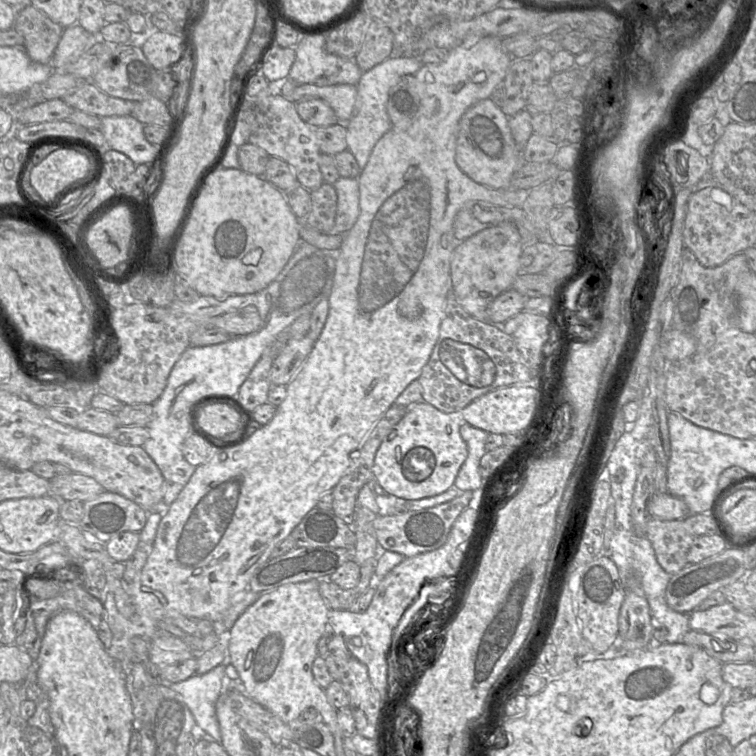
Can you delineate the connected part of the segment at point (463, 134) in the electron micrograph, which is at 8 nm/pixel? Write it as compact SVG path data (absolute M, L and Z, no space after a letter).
M490 98L470 107L462 116L456 139L456 163L472 180L492 189L508 189L522 161L507 115Z

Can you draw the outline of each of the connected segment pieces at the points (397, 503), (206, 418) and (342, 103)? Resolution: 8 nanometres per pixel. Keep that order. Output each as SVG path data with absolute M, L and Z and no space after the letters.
M453 485L445 492L435 496L417 500L405 500L391 495L383 489L381 495L375 496L375 500L379 506L379 515L393 515L402 511L414 511L433 507L454 499L462 492Z
M212 404L202 409L197 416L200 427L214 437L227 437L237 430L239 415L226 404Z
M299 84L290 97L286 98L295 103L308 99L322 99L334 110L338 121L346 123L355 113L356 95L357 86L353 84Z

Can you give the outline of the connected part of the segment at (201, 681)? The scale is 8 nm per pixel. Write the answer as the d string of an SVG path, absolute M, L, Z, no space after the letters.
M220 664L205 674L195 674L188 679L168 684L179 693L193 714L197 731L210 740L221 742L221 732L216 715L216 702L226 691L226 676L239 680L239 673L233 664Z

